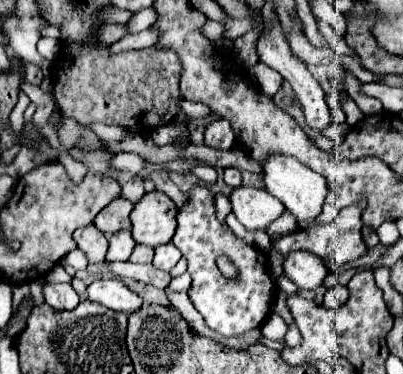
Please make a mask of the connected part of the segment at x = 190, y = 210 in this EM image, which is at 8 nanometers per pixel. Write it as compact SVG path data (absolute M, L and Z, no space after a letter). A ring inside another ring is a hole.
M194 186L186 206L178 212L178 228L172 244L188 260L188 272L192 286L188 290L190 302L202 314L204 322L222 336L244 334L252 328L260 328L270 318L270 306L274 302L274 288L268 274L266 254L244 244L234 232L216 220L214 198L206 186ZM226 254L238 268L238 280L226 280L216 268L216 258Z

